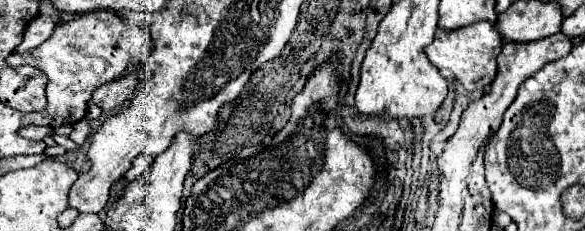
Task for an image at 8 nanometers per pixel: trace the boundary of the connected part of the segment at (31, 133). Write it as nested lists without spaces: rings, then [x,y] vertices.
[[[23,126],[19,130],[19,134],[23,138],[31,138],[31,140],[43,140],[45,136],[53,134],[53,128],[51,126]]]

